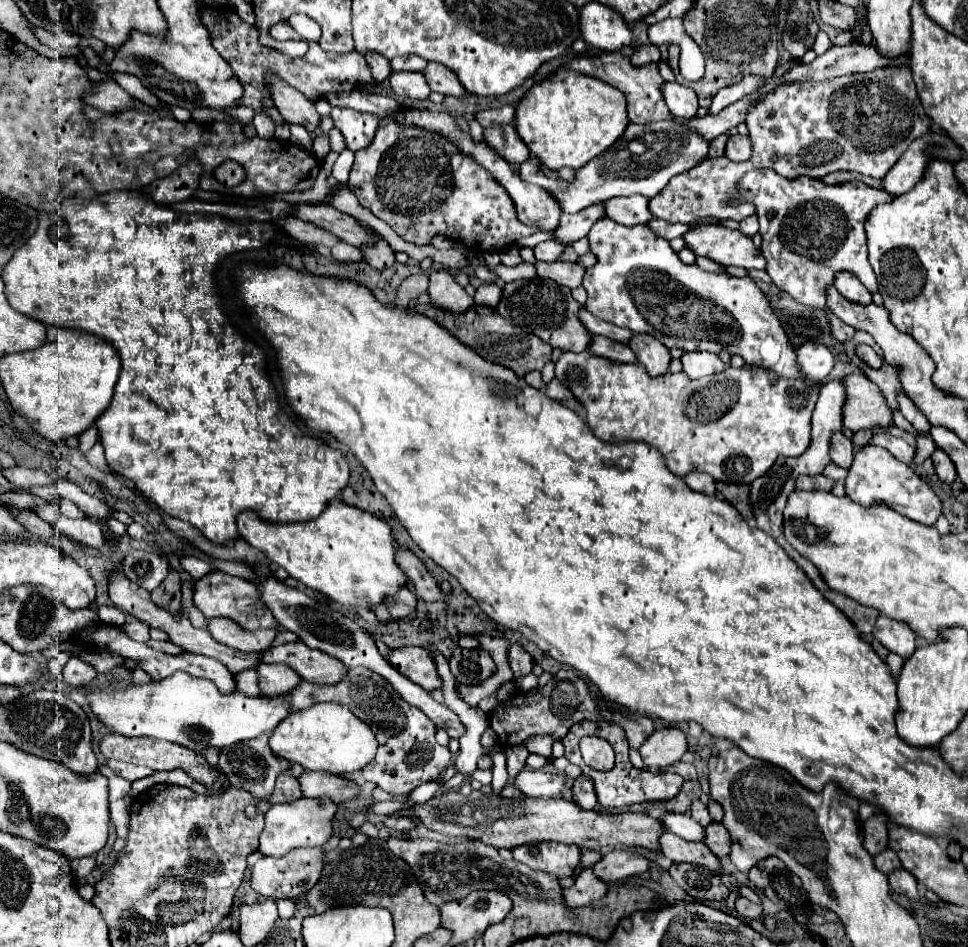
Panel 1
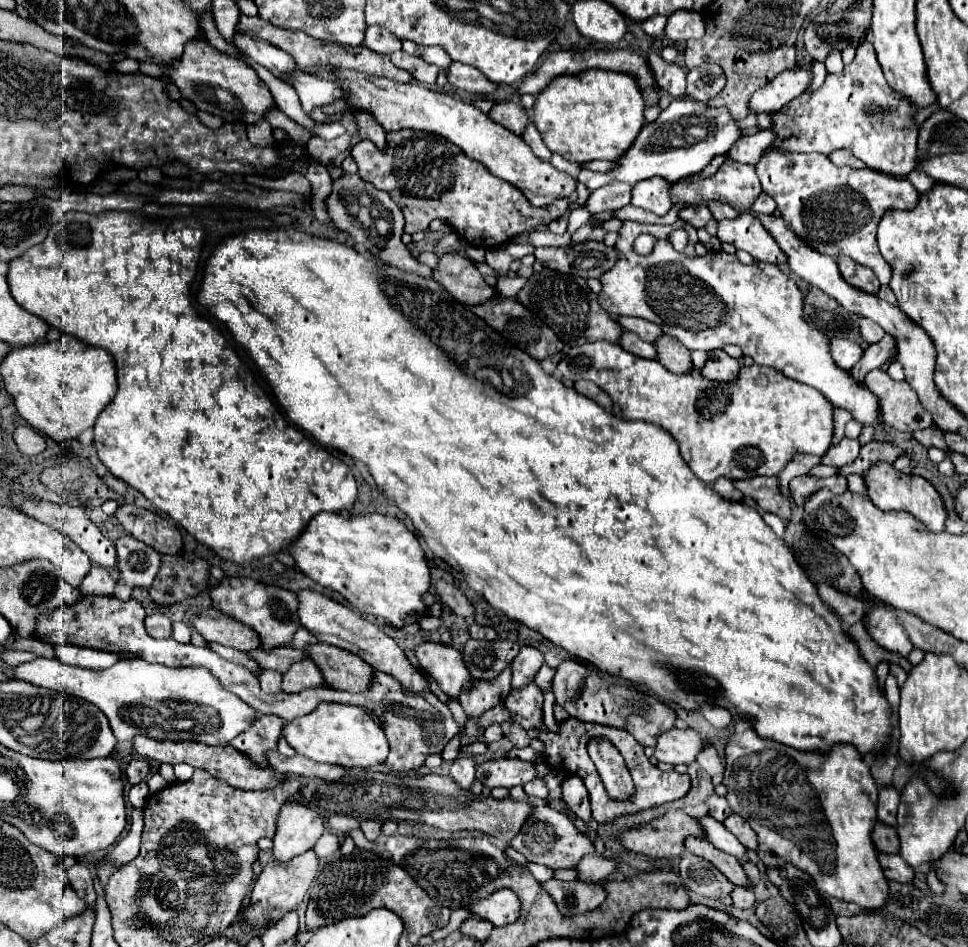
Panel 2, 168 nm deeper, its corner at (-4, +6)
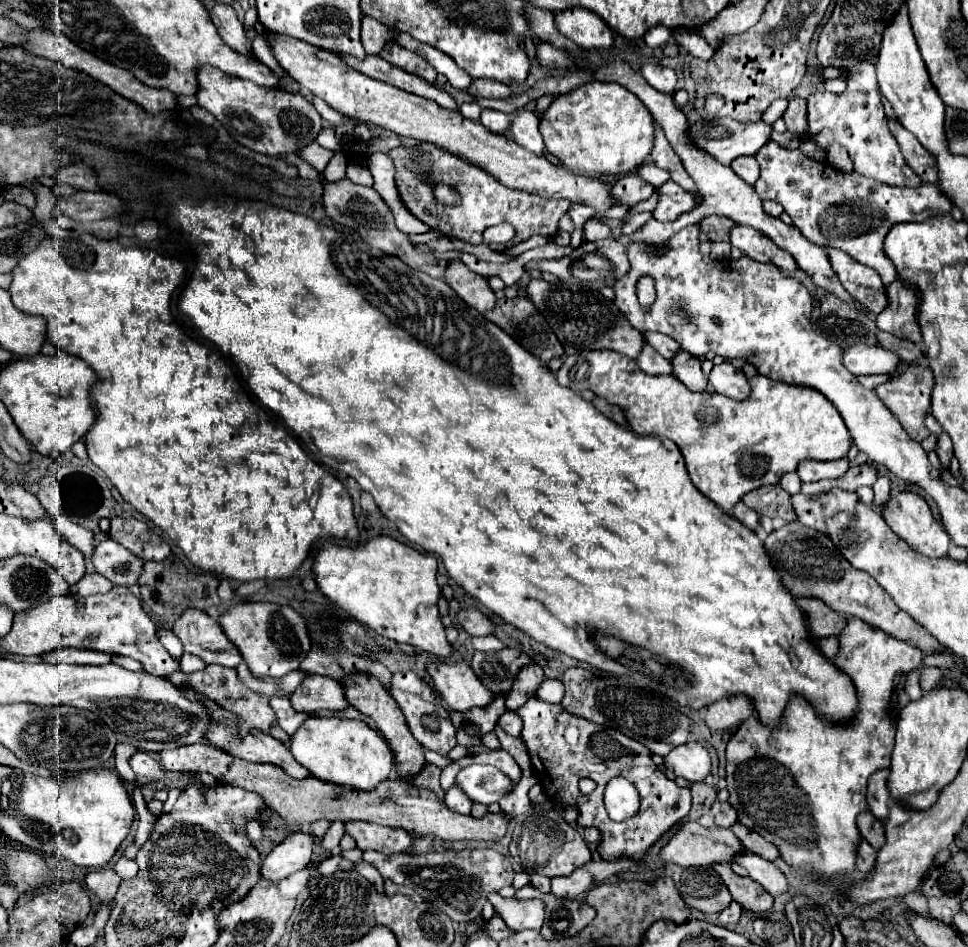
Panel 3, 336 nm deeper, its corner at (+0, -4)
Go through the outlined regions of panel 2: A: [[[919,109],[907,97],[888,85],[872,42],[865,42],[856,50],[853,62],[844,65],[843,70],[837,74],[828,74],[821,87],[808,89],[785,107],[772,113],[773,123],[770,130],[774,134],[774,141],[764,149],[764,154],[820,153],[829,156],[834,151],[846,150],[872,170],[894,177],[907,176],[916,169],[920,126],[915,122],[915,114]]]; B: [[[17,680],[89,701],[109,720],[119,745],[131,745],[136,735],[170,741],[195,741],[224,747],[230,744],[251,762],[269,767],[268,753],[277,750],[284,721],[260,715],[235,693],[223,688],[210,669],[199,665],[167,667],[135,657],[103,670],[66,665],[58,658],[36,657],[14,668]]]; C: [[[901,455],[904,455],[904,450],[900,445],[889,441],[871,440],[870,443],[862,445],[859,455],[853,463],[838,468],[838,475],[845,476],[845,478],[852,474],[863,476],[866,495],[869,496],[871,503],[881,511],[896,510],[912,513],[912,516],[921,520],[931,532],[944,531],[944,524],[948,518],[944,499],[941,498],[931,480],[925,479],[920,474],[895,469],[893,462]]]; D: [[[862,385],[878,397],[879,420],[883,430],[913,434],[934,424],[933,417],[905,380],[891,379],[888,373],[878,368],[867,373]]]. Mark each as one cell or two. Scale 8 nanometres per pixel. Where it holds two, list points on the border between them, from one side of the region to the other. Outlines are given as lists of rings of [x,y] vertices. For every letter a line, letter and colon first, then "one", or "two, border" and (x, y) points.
A: one
B: two, border (260, 715), (245, 730), (230, 743)
C: two, border (892, 463), (879, 460), (873, 463), (861, 475)
D: one

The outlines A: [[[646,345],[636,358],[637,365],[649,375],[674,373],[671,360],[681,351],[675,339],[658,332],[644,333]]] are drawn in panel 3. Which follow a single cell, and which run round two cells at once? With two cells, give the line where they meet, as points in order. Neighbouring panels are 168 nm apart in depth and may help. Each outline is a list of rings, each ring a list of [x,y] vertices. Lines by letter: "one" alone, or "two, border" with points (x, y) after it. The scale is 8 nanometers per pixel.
A: two, border (646, 344), (650, 344), (664, 358), (670, 360)

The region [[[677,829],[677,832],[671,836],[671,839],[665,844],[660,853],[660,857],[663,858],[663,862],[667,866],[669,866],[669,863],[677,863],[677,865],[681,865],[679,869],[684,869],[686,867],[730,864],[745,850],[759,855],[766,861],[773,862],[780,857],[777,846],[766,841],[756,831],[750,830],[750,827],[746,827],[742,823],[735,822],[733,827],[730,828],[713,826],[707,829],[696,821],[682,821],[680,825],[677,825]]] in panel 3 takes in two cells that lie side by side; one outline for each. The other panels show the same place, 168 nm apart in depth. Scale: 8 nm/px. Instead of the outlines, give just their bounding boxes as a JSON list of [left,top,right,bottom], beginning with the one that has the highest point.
[[660,821,746,869],[730,822,780,861]]

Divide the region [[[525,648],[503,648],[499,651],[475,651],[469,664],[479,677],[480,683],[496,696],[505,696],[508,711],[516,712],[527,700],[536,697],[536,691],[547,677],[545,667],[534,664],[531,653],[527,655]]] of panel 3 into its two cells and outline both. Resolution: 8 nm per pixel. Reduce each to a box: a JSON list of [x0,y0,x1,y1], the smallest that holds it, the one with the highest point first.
[[469,648,534,696],[504,664,547,712]]

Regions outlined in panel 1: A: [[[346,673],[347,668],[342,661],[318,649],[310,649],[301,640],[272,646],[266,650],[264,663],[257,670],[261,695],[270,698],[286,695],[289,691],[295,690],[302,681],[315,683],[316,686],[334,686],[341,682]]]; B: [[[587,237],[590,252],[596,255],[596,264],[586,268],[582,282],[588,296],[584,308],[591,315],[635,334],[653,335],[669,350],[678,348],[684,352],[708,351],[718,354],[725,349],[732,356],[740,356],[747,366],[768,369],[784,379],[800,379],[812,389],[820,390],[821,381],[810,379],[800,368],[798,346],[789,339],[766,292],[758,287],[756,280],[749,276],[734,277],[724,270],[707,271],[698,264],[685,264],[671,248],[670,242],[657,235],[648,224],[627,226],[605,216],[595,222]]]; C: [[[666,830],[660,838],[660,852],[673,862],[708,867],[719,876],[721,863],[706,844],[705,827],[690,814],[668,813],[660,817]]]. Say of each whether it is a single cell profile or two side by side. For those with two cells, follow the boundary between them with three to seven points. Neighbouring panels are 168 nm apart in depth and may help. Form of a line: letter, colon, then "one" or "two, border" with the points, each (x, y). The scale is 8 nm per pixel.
A: two, border (264, 663), (279, 662), (288, 664), (304, 680)
B: one
C: two, border (666, 830), (671, 830), (687, 840), (705, 842)

